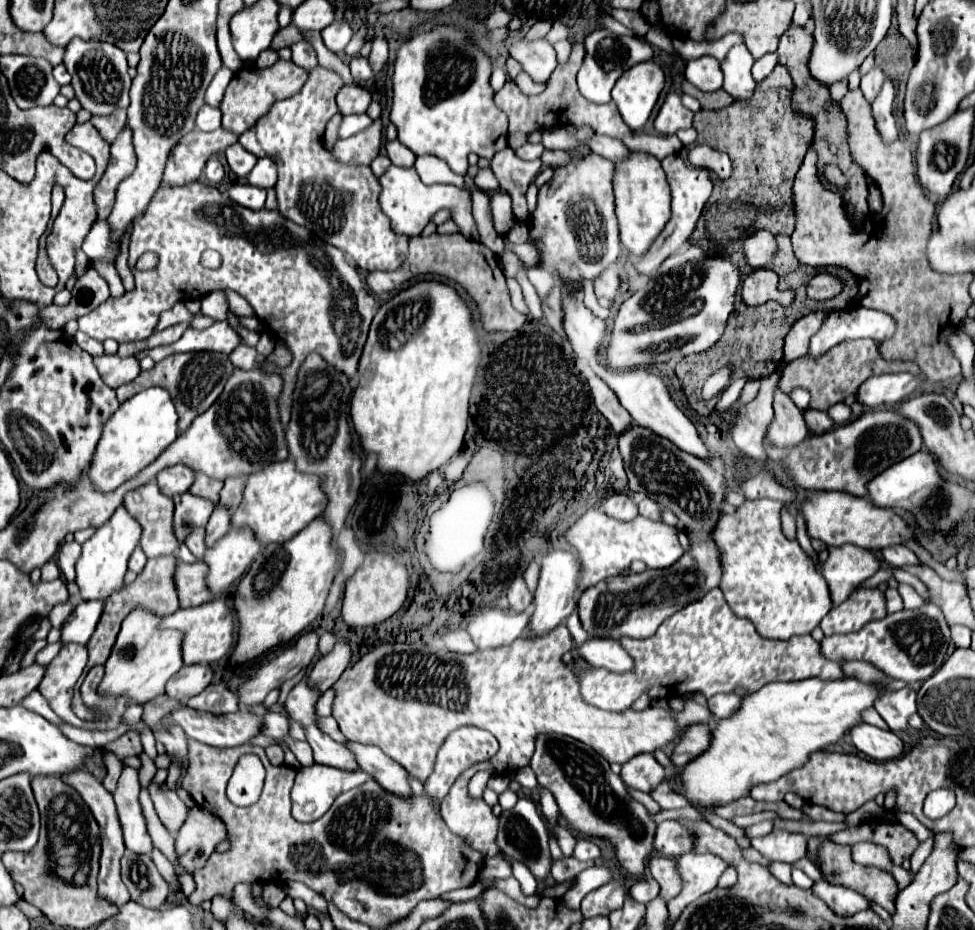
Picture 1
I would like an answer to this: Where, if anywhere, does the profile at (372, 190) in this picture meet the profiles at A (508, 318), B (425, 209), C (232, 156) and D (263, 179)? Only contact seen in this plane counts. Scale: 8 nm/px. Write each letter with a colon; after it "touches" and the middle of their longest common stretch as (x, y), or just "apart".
A: touches (399, 266)
B: touches (386, 213)
C: touches (247, 150)
D: touches (275, 165)

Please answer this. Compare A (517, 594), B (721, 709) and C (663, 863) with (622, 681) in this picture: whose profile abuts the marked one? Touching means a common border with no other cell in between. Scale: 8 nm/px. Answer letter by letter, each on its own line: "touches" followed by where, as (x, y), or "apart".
A: apart
B: touches (719, 692)
C: apart

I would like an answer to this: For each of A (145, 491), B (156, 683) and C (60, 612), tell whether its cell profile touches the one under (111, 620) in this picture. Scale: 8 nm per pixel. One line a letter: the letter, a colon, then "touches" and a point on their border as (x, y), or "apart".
A: touches (161, 556)
B: touches (124, 619)
C: apart

